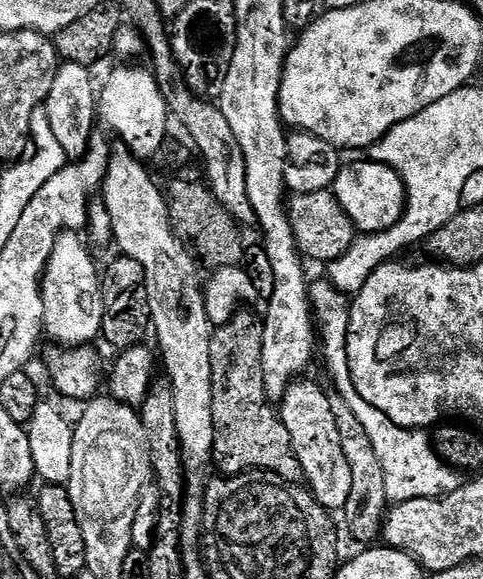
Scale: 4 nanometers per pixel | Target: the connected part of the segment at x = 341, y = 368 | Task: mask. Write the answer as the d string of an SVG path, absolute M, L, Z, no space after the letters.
M324 320L317 328L319 348L320 351L323 350L325 366L331 376L336 392L345 404L344 409L359 420L360 424L365 428L365 431L367 431L367 436L369 436L369 440L371 440L371 444L373 444L373 448L375 448L377 458L379 458L379 462L381 462L383 468L388 501L394 504L421 497L435 497L440 499L448 493L453 493L461 487L463 478L460 478L460 476L462 475L441 459L430 435L422 429L410 429L398 426L393 419L387 418L381 410L371 406L371 404L355 390L354 379L351 378L350 362L347 361L347 334L349 333L349 328L350 324L341 324L341 320L337 320L337 324L333 324L333 320Z

